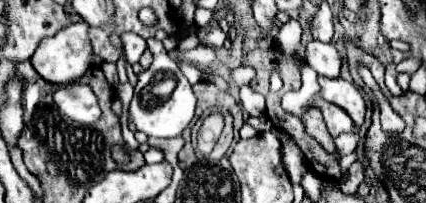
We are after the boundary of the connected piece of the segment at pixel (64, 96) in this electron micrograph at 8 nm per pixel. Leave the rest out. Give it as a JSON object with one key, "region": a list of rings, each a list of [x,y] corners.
{"region":[[[69,83],[65,87],[59,87],[53,95],[57,107],[73,121],[91,125],[101,117],[99,103],[95,93],[89,85],[83,83]]]}

